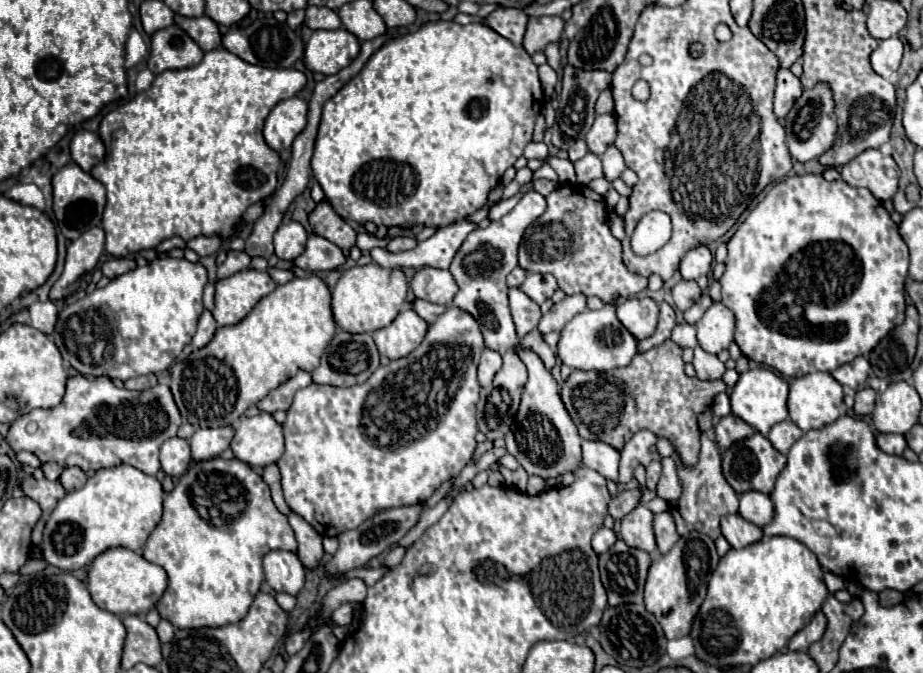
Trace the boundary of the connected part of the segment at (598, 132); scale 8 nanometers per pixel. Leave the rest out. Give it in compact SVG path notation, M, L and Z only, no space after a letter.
M598 115L592 129L586 135L588 149L596 155L602 155L608 145L616 139L616 117L614 115Z

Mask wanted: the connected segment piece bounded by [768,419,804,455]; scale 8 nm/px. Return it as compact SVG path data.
M790 419L782 421L782 423L776 423L770 433L768 433L768 441L772 443L774 449L778 449L780 453L788 453L790 447L794 445L794 441L798 441L800 437L804 435L802 429L798 429Z

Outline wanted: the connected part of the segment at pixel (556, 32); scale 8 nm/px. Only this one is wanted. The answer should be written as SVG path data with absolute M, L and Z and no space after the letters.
M530 17L522 45L530 55L534 55L538 51L544 51L546 45L560 41L562 37L564 37L562 17Z

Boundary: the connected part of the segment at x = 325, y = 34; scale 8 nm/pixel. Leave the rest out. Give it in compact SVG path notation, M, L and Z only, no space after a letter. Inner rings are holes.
M344 27L334 31L314 31L304 49L304 65L310 71L334 75L348 67L358 51L358 39Z

